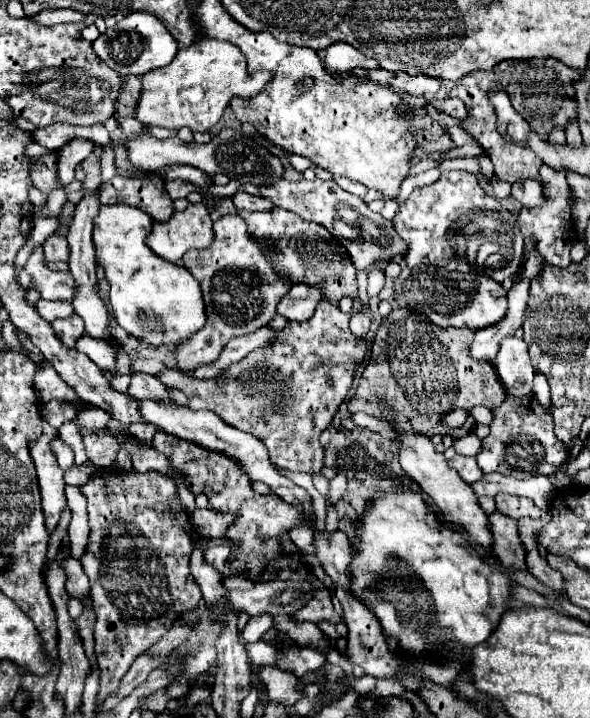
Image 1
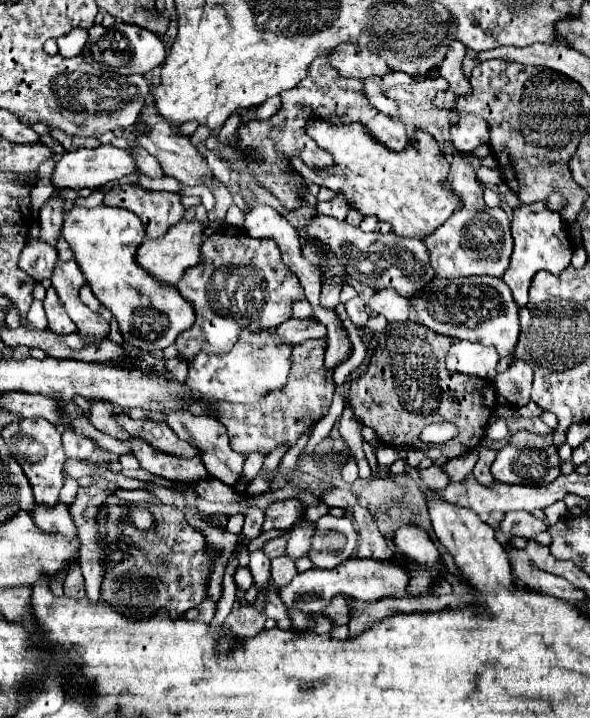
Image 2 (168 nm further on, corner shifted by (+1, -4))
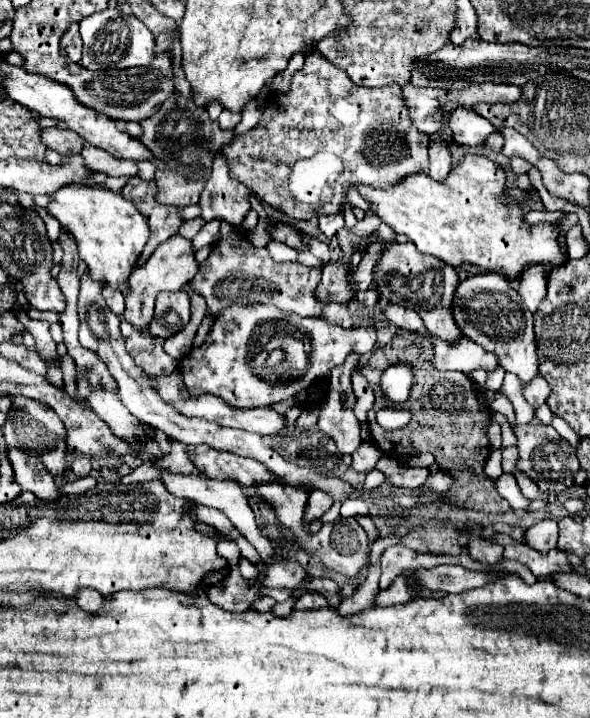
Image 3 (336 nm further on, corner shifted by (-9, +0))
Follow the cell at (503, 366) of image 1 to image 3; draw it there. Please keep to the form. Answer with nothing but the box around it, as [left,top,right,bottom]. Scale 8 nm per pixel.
[523,375,551,409]

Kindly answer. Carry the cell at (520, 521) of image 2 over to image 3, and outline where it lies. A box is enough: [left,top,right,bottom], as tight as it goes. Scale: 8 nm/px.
[525,519,557,553]

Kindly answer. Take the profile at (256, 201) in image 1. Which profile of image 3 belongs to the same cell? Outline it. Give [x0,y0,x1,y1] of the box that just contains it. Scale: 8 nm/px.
[317,355,361,455]

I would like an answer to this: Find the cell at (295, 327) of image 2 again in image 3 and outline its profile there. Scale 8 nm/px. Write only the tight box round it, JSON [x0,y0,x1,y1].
[323,303,355,329]

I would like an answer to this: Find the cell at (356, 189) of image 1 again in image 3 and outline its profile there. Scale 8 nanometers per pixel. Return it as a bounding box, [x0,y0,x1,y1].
[319,215,345,241]

